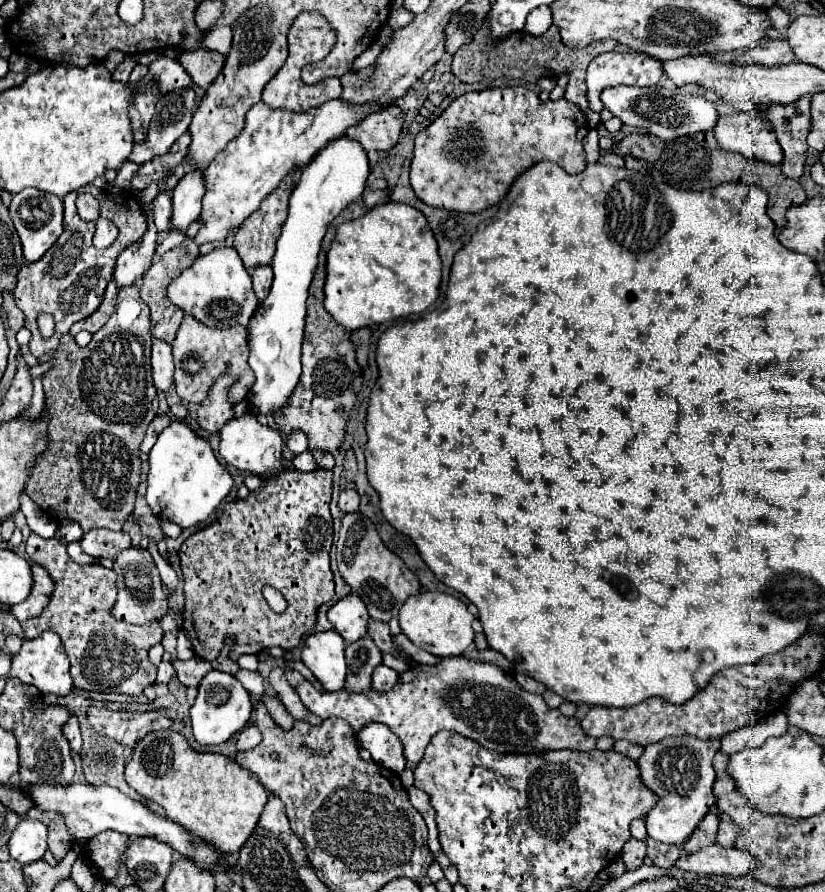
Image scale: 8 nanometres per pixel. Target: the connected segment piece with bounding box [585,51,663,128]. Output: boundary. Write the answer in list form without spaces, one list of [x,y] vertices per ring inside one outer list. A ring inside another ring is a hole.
[[[611,51],[611,53],[599,55],[599,57],[597,57],[595,61],[591,61],[589,67],[587,67],[587,85],[589,85],[587,100],[590,110],[585,110],[585,115],[589,121],[589,126],[596,128],[600,122],[599,112],[604,108],[604,105],[600,99],[601,92],[599,93],[599,91],[601,91],[603,87],[617,87],[617,85],[655,87],[661,77],[663,77],[661,61],[659,61],[659,59],[653,59],[653,57],[649,57],[649,55],[643,55],[643,53],[637,53],[637,51],[631,51],[631,53],[617,53],[617,51]],[[593,87],[599,87],[599,89],[593,89]]]

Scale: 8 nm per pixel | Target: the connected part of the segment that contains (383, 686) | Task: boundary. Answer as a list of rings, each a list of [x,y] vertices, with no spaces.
[[[379,663],[379,667],[375,667],[373,671],[373,689],[375,691],[387,691],[391,689],[399,679],[399,673],[383,663]]]

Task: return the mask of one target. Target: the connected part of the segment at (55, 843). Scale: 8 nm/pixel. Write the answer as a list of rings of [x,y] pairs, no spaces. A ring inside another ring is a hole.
[[[61,815],[51,821],[47,843],[49,843],[49,851],[55,855],[57,861],[61,861],[67,855],[67,851],[73,847],[73,839],[71,839],[71,835],[67,831],[67,825],[63,823]]]

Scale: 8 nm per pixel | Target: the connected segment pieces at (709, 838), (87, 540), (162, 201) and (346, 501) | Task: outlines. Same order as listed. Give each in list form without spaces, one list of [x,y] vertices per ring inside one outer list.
[[[707,813],[705,819],[699,823],[699,827],[693,831],[693,835],[685,841],[683,849],[687,853],[695,853],[703,847],[715,845],[717,843],[717,829],[719,829],[719,815]]]
[[[95,529],[87,531],[83,539],[79,541],[81,549],[87,555],[93,557],[109,557],[115,559],[115,555],[127,547],[131,547],[131,539],[123,531],[107,531],[107,529]]]
[[[159,193],[151,205],[153,205],[153,221],[159,229],[159,233],[167,233],[169,231],[169,217],[171,217],[171,195]]]
[[[355,489],[341,491],[341,495],[339,495],[339,509],[343,513],[351,513],[351,511],[357,511],[357,507],[359,507],[359,493]]]

